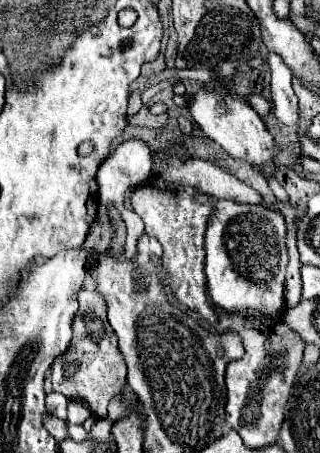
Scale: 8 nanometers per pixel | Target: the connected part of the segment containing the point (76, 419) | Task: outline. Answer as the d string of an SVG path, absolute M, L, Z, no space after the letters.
M69 401L69 417L67 421L71 425L83 425L83 421L91 415L91 411L87 409L87 405L83 401Z

